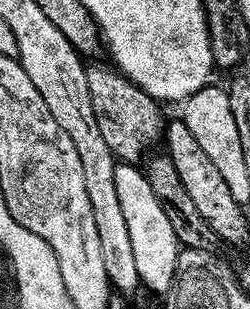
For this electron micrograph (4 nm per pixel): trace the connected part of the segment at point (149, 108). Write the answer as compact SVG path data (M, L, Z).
M89 65L86 69L86 85L90 87L90 105L94 107L94 120L113 156L120 162L136 164L141 161L140 157L143 159L153 149L151 146L155 142L161 141L166 118L160 115L162 106L157 99L135 86L119 70L108 66Z

